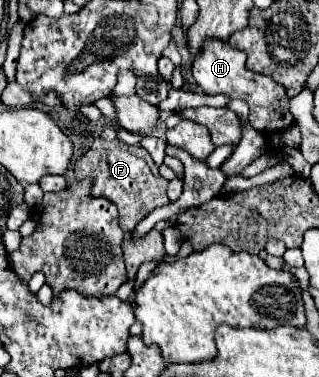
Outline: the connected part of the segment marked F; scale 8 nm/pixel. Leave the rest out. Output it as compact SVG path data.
M106 127L100 137L90 145L90 149L74 163L76 179L92 177L92 197L106 197L116 203L120 211L120 227L130 233L152 209L168 205L170 199L166 197L168 181L158 173L154 161L142 153L140 145L124 145L114 127Z

